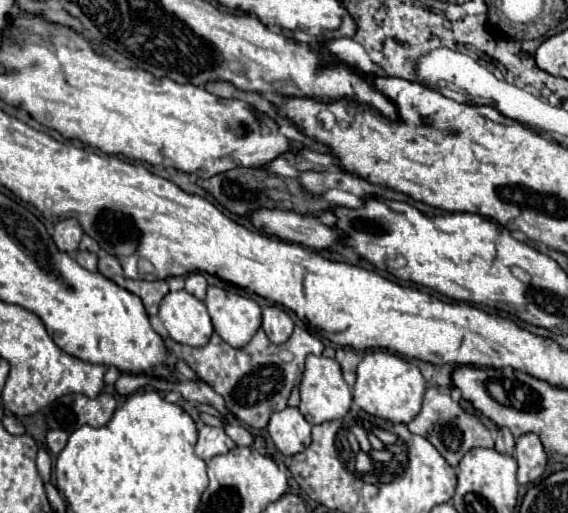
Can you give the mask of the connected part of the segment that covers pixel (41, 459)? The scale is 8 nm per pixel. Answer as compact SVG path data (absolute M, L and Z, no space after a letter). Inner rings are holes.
M39 448L37 453L36 466L42 480L45 483L49 482L51 479L52 465L51 457L45 449Z

